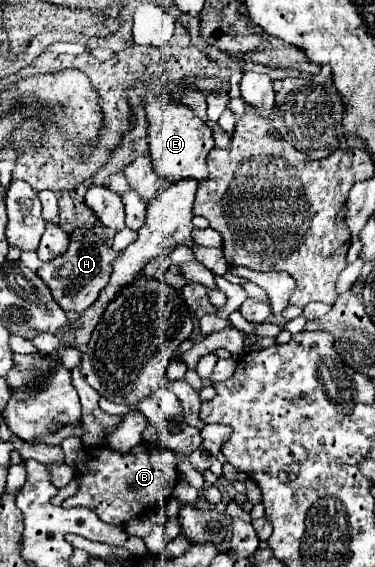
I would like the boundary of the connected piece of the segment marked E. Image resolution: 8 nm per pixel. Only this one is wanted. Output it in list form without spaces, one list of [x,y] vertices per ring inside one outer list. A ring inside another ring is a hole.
[[[147,87],[141,93],[141,101],[145,103],[149,121],[149,153],[153,157],[157,175],[165,177],[169,183],[183,177],[193,177],[197,181],[207,179],[205,159],[215,147],[211,127],[203,119],[199,119],[189,105],[181,103],[169,93],[155,93],[155,89]]]

